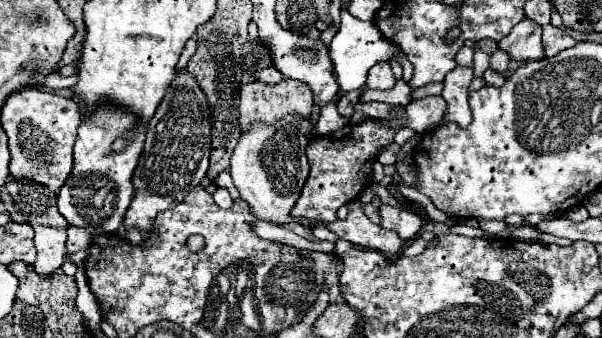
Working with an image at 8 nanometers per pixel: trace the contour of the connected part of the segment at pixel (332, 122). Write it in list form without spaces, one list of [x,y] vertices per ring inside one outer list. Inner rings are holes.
[[[338,91],[338,95],[336,95],[336,101],[332,101],[332,105],[326,105],[322,111],[320,111],[320,119],[318,119],[318,123],[316,123],[316,133],[318,135],[330,135],[330,133],[334,133],[334,131],[338,131],[338,129],[342,129],[344,125],[348,125],[350,123],[350,117],[344,117],[344,115],[340,115],[338,113],[338,99],[340,99],[340,93],[342,91]]]

